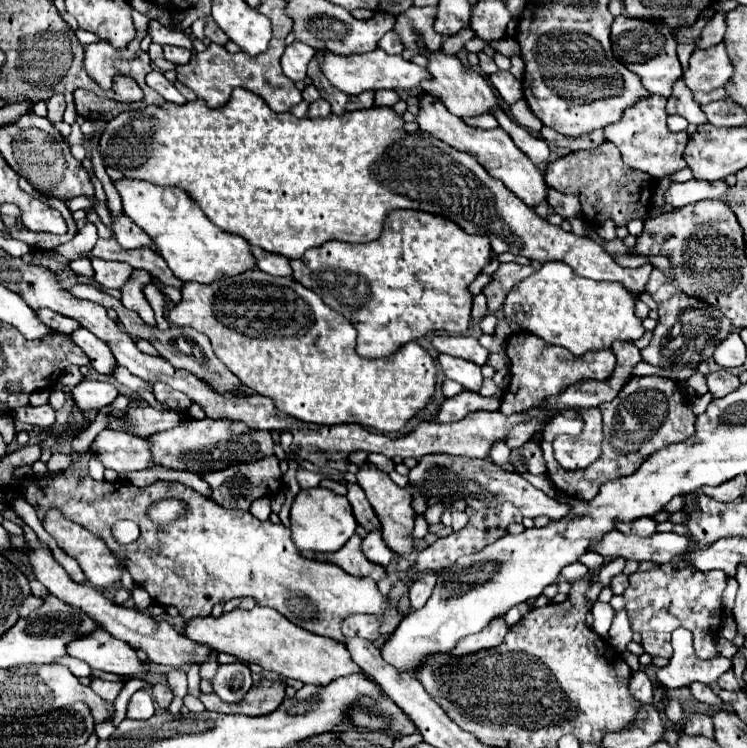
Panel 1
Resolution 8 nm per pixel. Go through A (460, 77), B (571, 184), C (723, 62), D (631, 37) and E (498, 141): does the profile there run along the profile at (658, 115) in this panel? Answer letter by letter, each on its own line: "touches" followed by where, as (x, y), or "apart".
A: apart
B: touches (625, 163)
C: apart
D: touches (659, 95)
E: apart

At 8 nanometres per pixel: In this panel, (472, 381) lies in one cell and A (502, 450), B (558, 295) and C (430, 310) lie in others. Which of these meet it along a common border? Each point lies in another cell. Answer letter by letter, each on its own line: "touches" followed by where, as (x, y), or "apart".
A: apart
B: apart
C: apart

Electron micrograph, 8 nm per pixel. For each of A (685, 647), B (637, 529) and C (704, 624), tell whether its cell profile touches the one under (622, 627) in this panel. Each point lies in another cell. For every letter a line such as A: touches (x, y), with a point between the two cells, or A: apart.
A: apart
B: apart
C: touches (629, 621)

